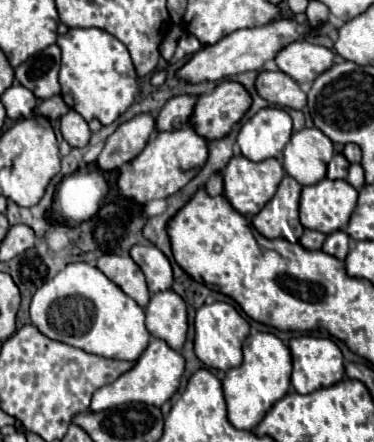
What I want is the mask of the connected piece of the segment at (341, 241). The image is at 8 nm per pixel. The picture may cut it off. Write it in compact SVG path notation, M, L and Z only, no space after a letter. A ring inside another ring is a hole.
M333 232L325 238L325 244L323 244L323 250L339 260L345 260L347 252L349 252L349 236L345 232Z

